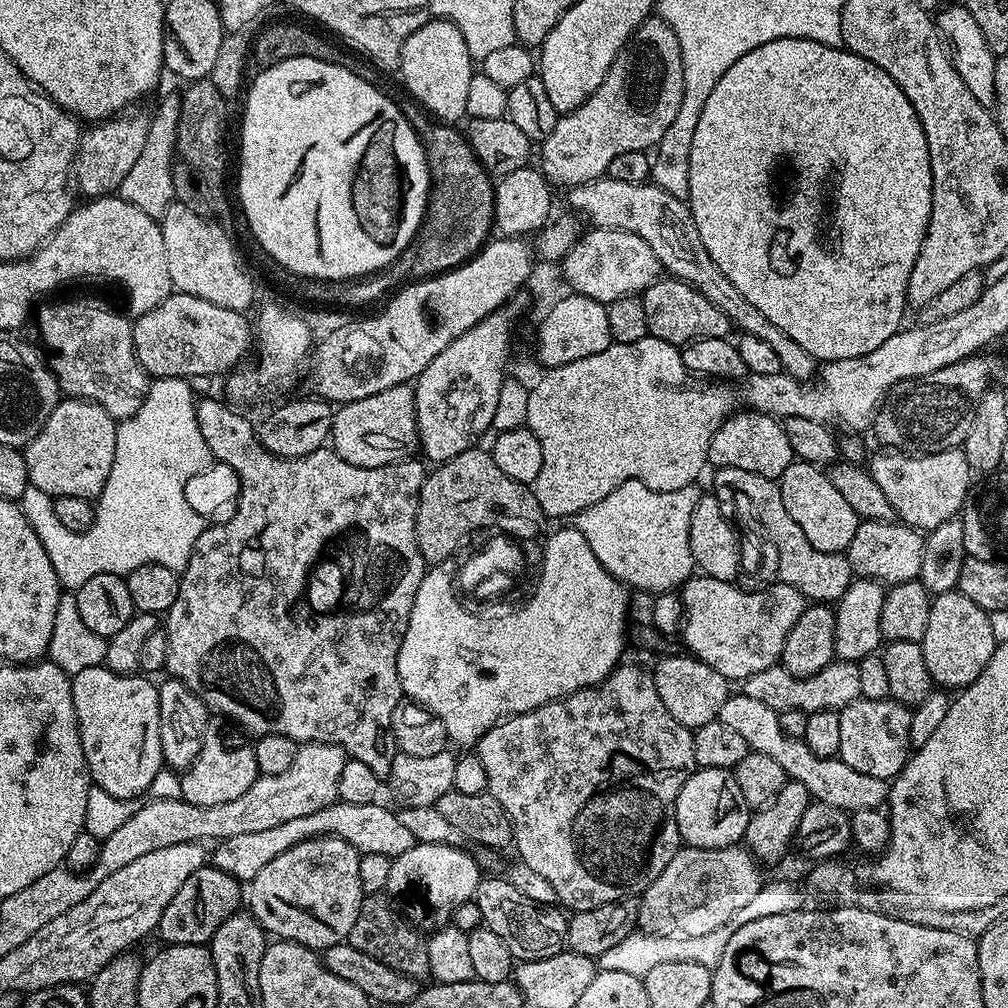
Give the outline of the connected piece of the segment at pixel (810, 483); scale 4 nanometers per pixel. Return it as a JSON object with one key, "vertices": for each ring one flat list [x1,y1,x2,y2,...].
{"vertices":[[793,459,792,464,786,466,781,474,778,483,782,490,782,503,790,513,790,518,794,518,794,522,798,522,799,528,806,533,806,539,818,550,847,553,861,518,838,494,827,471,823,467,807,464,804,460]]}

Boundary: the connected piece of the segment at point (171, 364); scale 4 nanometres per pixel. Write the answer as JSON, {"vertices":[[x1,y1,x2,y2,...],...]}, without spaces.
{"vertices":[[175,290,158,302,154,310,146,310,146,314,135,317,132,333,134,354,152,378,223,377,231,373,241,363,239,360,254,348,254,328,245,313,226,306,214,306,214,302,206,302,206,298,194,298,194,294]]}

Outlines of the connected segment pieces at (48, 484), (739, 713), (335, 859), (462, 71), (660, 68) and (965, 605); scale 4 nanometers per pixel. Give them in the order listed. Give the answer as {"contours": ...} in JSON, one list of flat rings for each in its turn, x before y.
{"contours":[[[61,399,36,437,22,449,29,485,53,498,69,496,95,501,106,486,106,478,110,478,110,466,114,466,117,427,118,421,102,406,89,400]],[[732,694,722,706,719,719,726,726,731,726,746,741,751,751,774,758,774,762,782,766,789,780,802,782,813,800,826,802,826,806,838,806,849,814,858,810,880,808,887,801,889,781,870,778,870,774,861,774,859,770,846,766,846,762,835,756,814,754,814,750,806,746,804,739,790,738,790,734,782,730,780,713,766,706,766,702,757,702,743,694]],[[311,836,271,859,256,878,247,881,249,911,265,933,277,939,306,945,318,952,341,944,353,929,366,895,358,874,360,857,354,846,340,837]],[[430,18,426,26,414,30,410,38,400,51,400,66,398,69,399,79,402,81,408,95,416,99,416,103,441,122,456,122,459,116,466,113,466,93,470,87,470,78,474,74,474,61,470,50,466,50,466,42,462,39,462,30,454,26,449,20]],[[649,18,644,20,638,26,638,30,634,30,634,34,622,46,620,53,614,58,614,62,610,66,610,70,606,70,606,78,602,78,602,86,598,86,598,90,594,90,594,94,590,94,590,98,586,98,586,102,582,102,582,106,578,106,573,112,563,113,557,119,554,130,550,130,550,134,539,145,538,148,538,167,548,180,549,184,559,186,561,184,564,190,585,184,591,180,599,180,606,173,607,167,618,154,629,153,631,151,645,151,655,149,656,143,662,138,662,134,666,134,670,122,674,122,674,117,678,114,678,106,682,106,682,94,684,93,684,79,682,78,682,50,678,46,678,38,674,34,674,30,670,30,670,26,659,18]],[[958,590,937,592,930,606,930,619,926,621,926,634,919,643,932,675,933,685,944,690,963,690,982,674,986,662,994,654,997,642,990,627,988,612,970,602]]]}

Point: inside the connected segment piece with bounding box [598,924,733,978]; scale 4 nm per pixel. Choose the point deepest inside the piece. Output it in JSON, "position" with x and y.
{"position":[640,951]}

